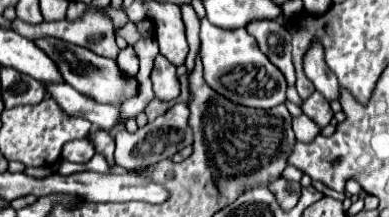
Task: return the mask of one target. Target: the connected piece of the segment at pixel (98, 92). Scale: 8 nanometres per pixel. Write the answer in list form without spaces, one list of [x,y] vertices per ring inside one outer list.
[[[39,37],[39,39],[35,39],[35,45],[41,51],[45,51],[47,57],[51,57],[51,61],[57,65],[57,69],[59,69],[65,83],[69,83],[79,93],[91,97],[93,101],[119,105],[125,99],[137,95],[137,81],[123,77],[113,59],[99,57],[99,55],[95,55],[93,51],[89,51],[85,47],[79,47],[79,45],[73,45],[73,43],[55,39],[55,37]]]

